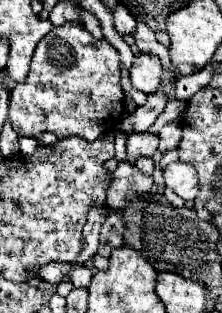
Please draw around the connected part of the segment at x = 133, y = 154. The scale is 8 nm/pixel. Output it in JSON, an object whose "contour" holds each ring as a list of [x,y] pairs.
{"contour":[[[135,132],[133,136],[127,136],[127,144],[125,144],[125,148],[127,148],[127,162],[135,164],[137,158],[155,154],[157,144],[159,144],[159,138],[155,134],[147,134],[147,132],[137,134]]]}

